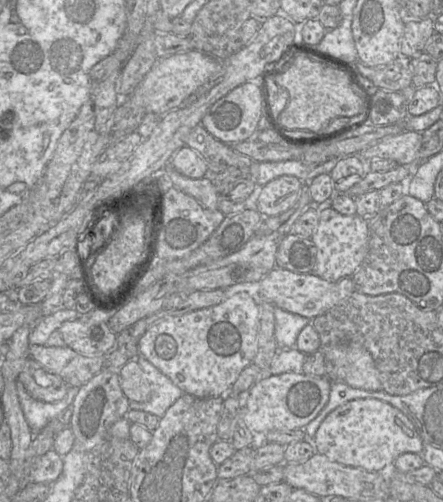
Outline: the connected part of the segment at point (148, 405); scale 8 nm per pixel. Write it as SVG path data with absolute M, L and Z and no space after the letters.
M138 356L136 360L150 383L152 396L146 402L129 401L129 408L151 413L161 419L184 393L144 357Z

